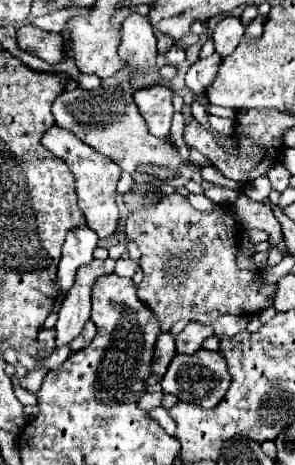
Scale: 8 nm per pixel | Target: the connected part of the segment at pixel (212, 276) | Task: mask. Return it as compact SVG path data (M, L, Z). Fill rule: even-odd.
M185 194L163 196L157 204L133 210L127 216L125 234L135 240L141 250L139 266L145 276L137 286L137 296L155 314L161 332L169 332L171 326L181 318L189 318L201 324L213 324L223 314L251 316L263 304L267 304L269 296L275 292L275 286L263 282L257 272L243 272L237 268L237 236L241 236L243 230L241 226L233 226L233 230L227 232L227 222L231 224L231 218L223 206L215 212L199 212L189 204Z

